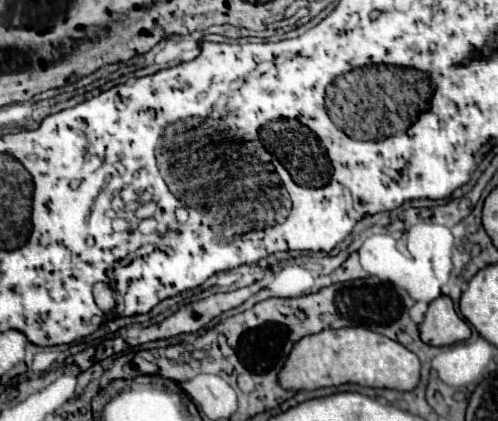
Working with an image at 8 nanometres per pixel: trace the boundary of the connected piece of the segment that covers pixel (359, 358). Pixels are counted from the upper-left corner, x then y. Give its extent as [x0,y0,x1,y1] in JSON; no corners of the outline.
[279,328,421,390]

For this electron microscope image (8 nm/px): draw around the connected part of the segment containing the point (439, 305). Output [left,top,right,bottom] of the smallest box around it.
[419,296,471,346]

